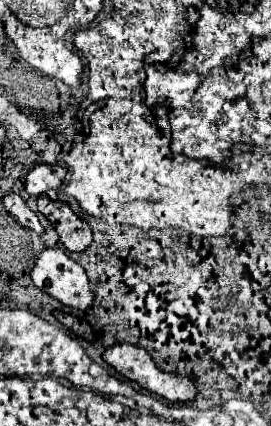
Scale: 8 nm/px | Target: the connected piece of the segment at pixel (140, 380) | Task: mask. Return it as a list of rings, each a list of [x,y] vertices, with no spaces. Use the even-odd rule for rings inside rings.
[[[114,344],[104,350],[102,358],[124,378],[158,394],[170,402],[188,402],[196,396],[194,382],[186,376],[162,372],[146,350],[134,344]]]

